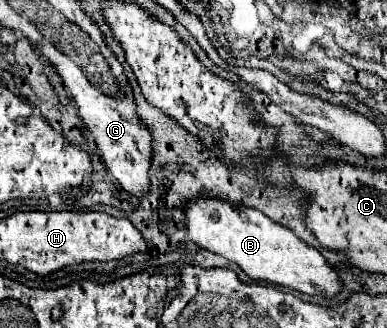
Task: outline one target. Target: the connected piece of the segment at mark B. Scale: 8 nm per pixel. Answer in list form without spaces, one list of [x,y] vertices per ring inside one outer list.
[[[201,194],[185,200],[183,214],[185,230],[193,244],[239,264],[239,268],[253,280],[281,284],[315,296],[333,296],[341,288],[339,276],[315,248],[301,242],[289,228],[273,222],[259,210],[245,206],[235,208],[223,198]]]

